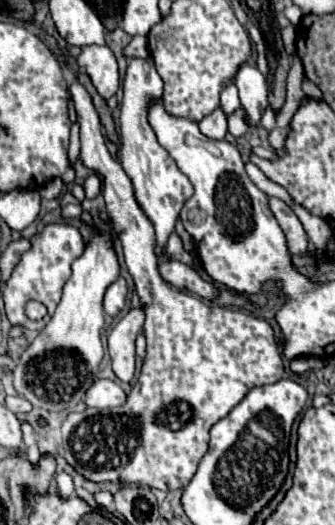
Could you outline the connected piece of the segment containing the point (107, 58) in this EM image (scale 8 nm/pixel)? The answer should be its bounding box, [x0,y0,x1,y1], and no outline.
[76,44,120,98]

